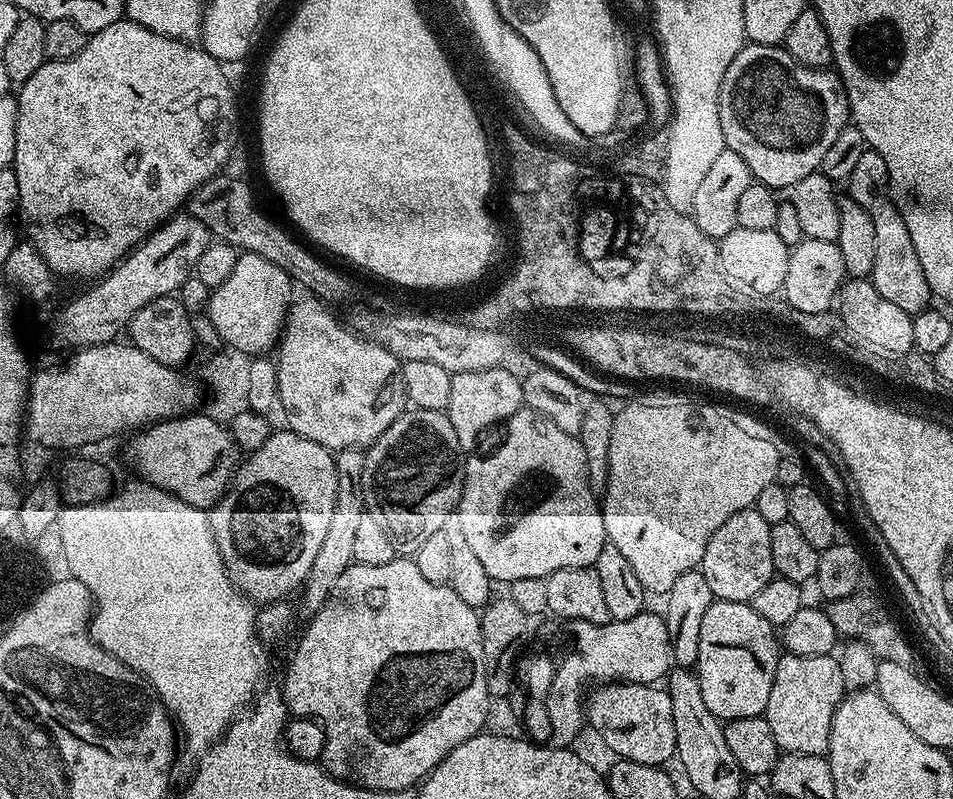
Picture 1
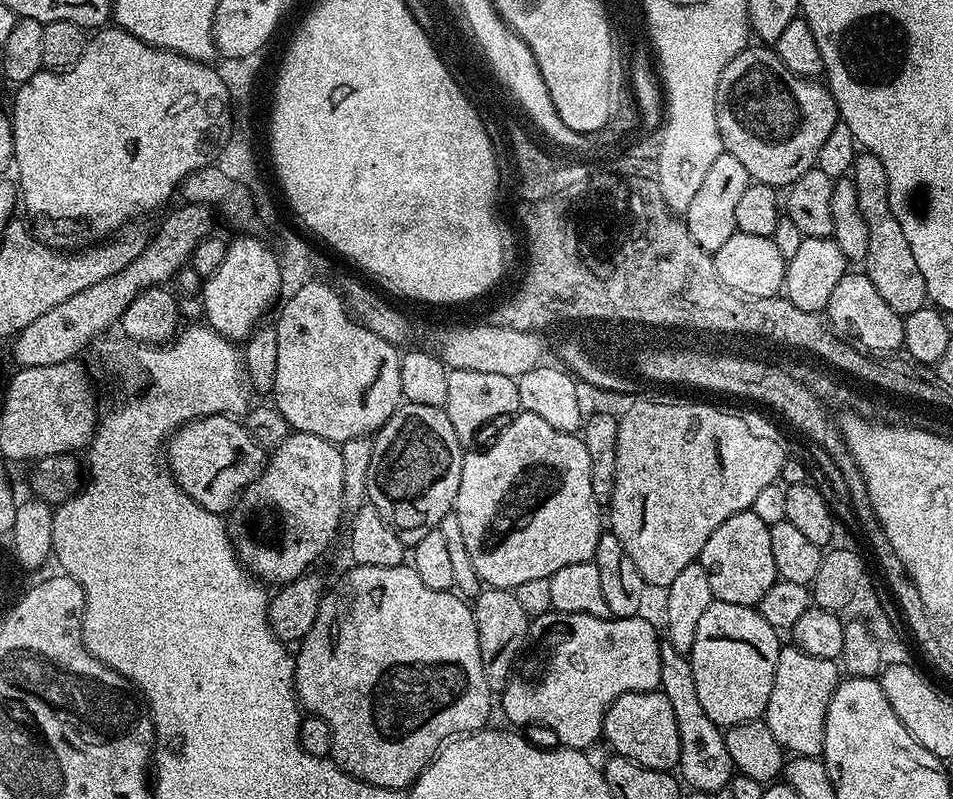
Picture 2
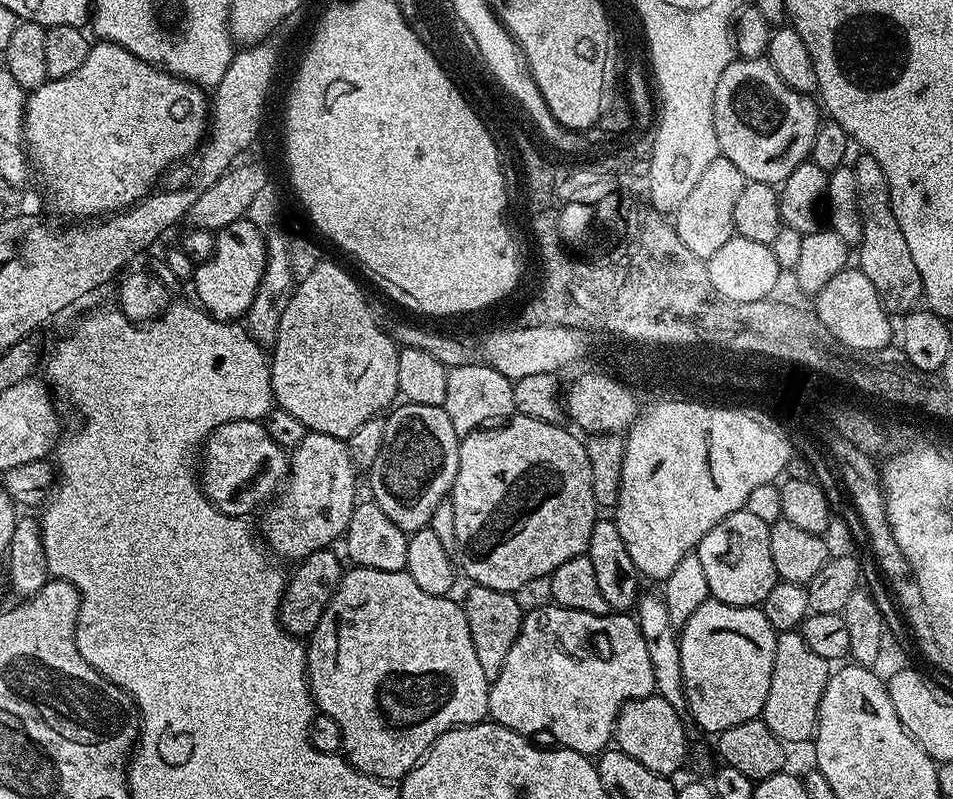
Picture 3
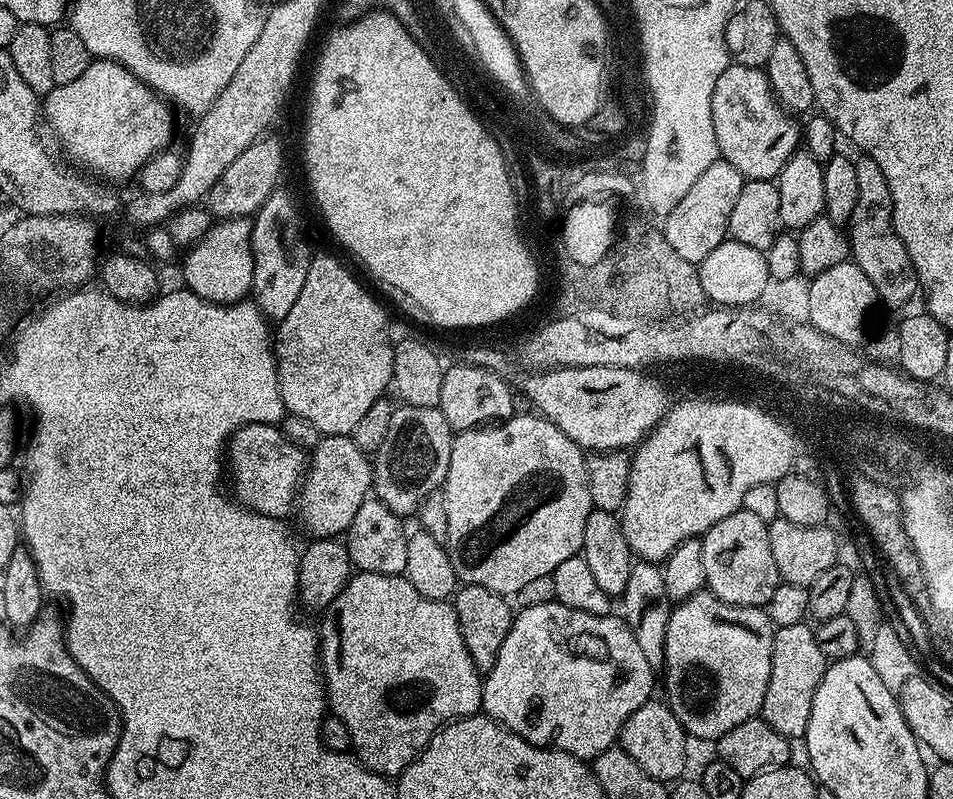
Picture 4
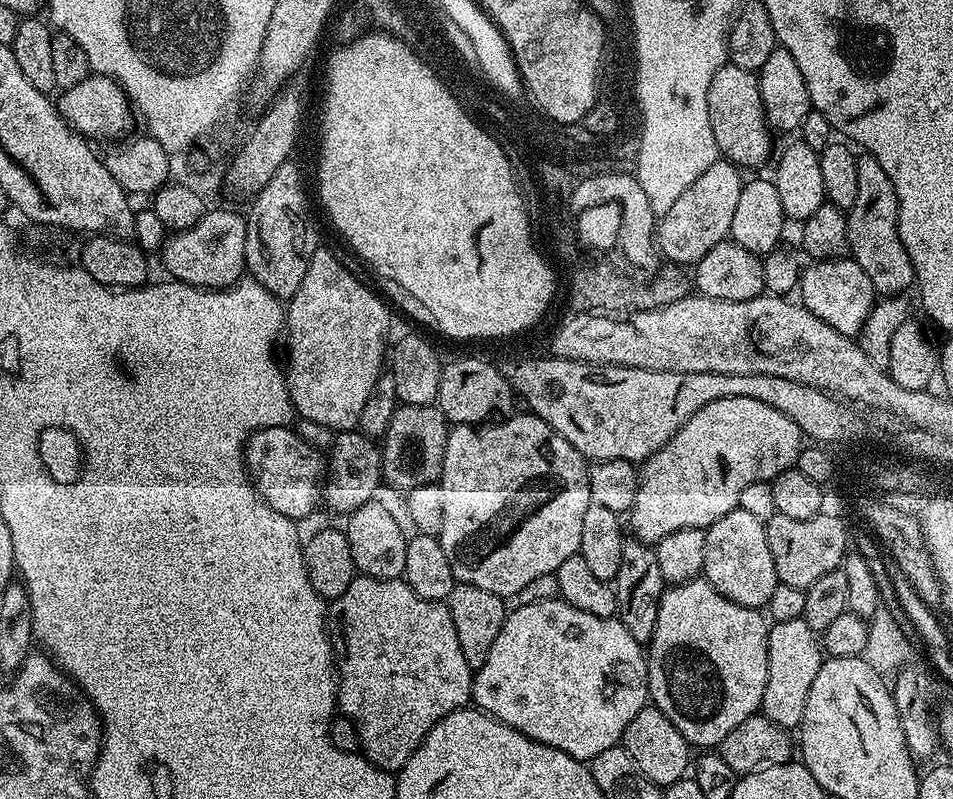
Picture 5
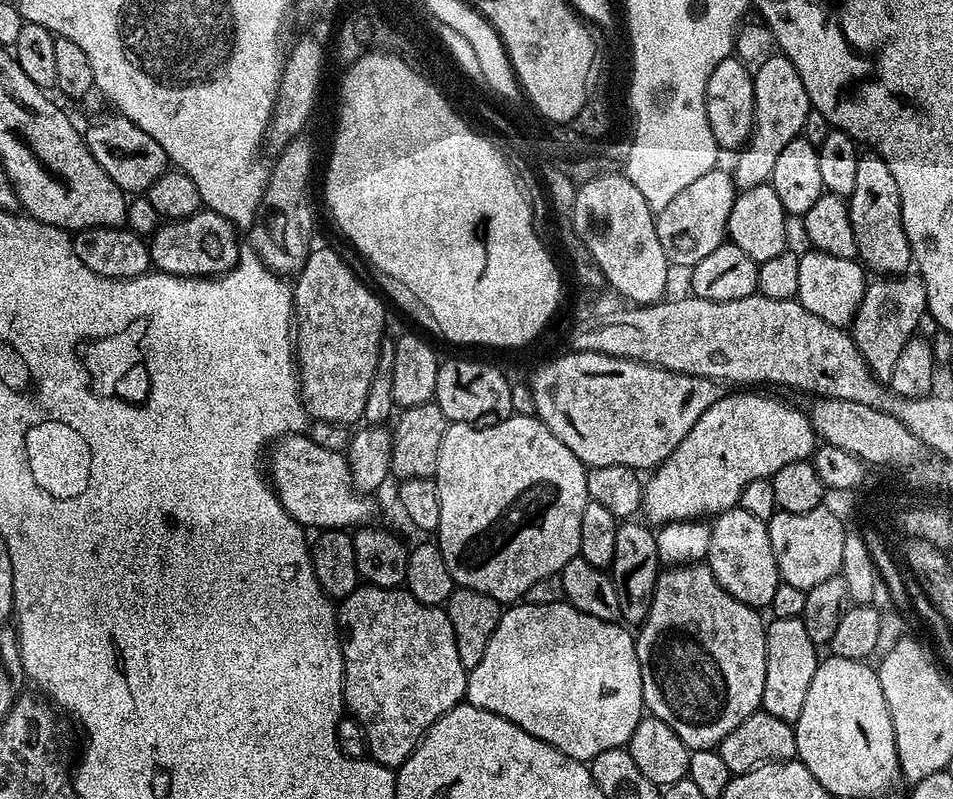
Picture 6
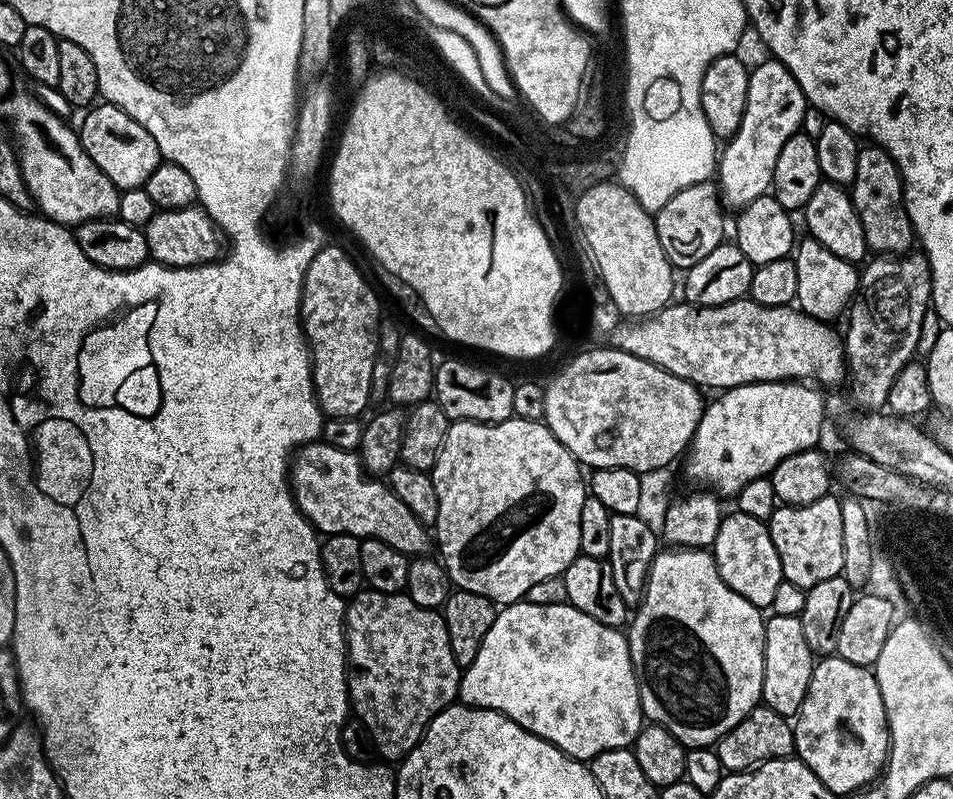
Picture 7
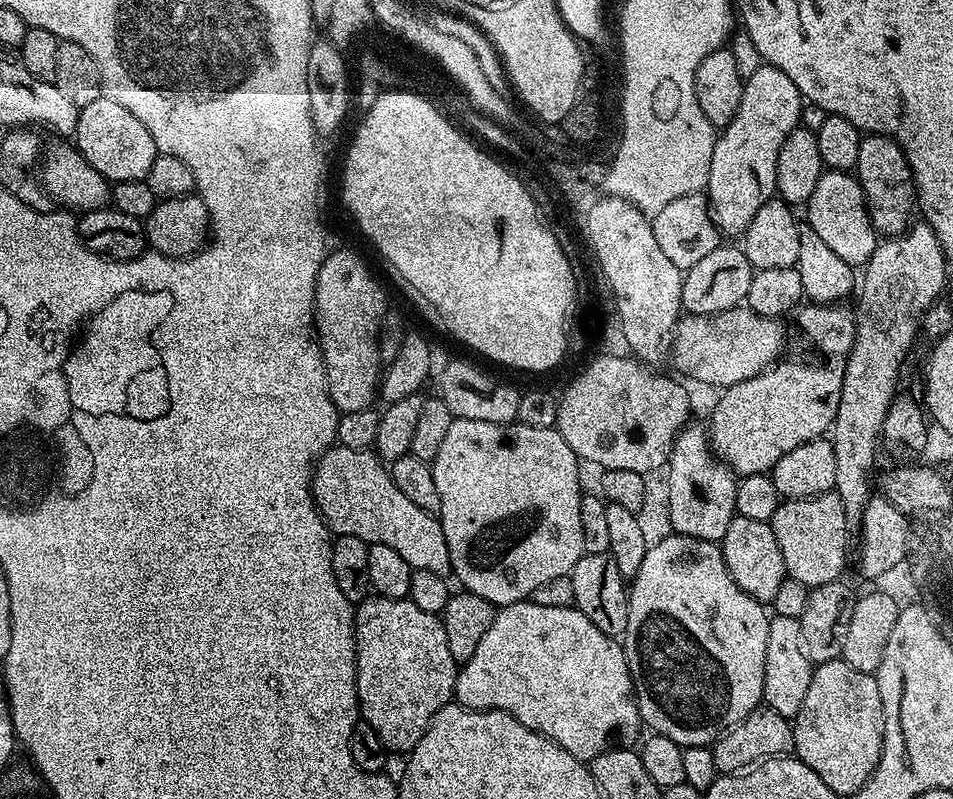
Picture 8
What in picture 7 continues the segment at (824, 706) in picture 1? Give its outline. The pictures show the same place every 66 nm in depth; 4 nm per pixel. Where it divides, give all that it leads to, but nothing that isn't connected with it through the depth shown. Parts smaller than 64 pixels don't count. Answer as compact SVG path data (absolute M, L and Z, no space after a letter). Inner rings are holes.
M769 615L764 621L764 665L762 666L762 704L789 718L795 717L810 686L814 654L806 646L799 616Z

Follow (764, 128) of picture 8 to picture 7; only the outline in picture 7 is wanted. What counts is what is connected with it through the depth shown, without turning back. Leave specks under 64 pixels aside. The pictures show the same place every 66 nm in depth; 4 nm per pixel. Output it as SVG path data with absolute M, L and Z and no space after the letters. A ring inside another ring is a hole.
M767 58L748 73L746 110L742 122L733 136L727 137L718 156L718 187L720 199L728 210L745 208L754 198L765 195L771 189L774 178L774 162L778 154L795 132L801 131L800 123L809 108L808 99L802 94L802 86L786 70L781 60Z

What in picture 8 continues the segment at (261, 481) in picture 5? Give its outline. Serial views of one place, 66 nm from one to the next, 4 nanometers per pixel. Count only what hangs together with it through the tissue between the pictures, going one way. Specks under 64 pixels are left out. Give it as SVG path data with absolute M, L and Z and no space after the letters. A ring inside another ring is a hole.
M339 446L326 449L314 465L312 498L320 511L319 519L326 521L336 536L353 536L362 538L368 545L390 546L390 550L398 550L414 570L434 570L434 574L444 576L451 569L450 550L439 519L414 506L414 502L394 486L391 471L375 451Z

